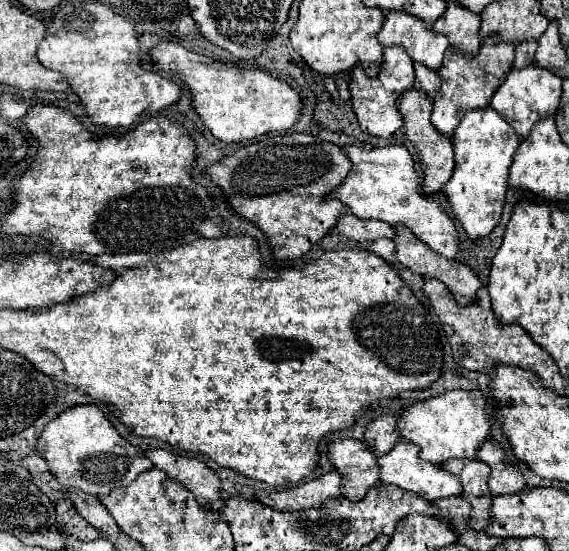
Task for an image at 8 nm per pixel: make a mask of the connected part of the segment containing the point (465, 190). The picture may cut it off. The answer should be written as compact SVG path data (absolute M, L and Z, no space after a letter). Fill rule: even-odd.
M492 108L470 110L452 136L454 148L454 174L444 184L442 194L446 196L454 218L462 224L470 240L488 236L500 222L504 198L508 190L508 168L520 146L520 138L512 126Z

